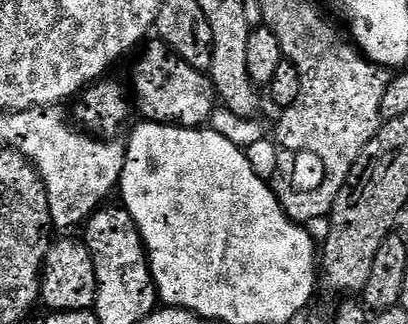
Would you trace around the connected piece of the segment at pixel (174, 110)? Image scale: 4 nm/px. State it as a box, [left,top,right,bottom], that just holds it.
[130,37,218,128]

